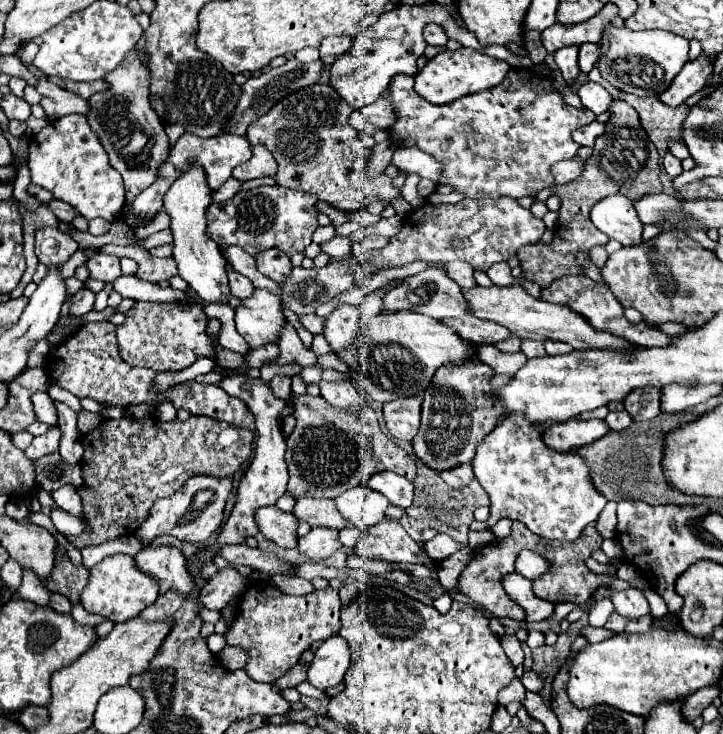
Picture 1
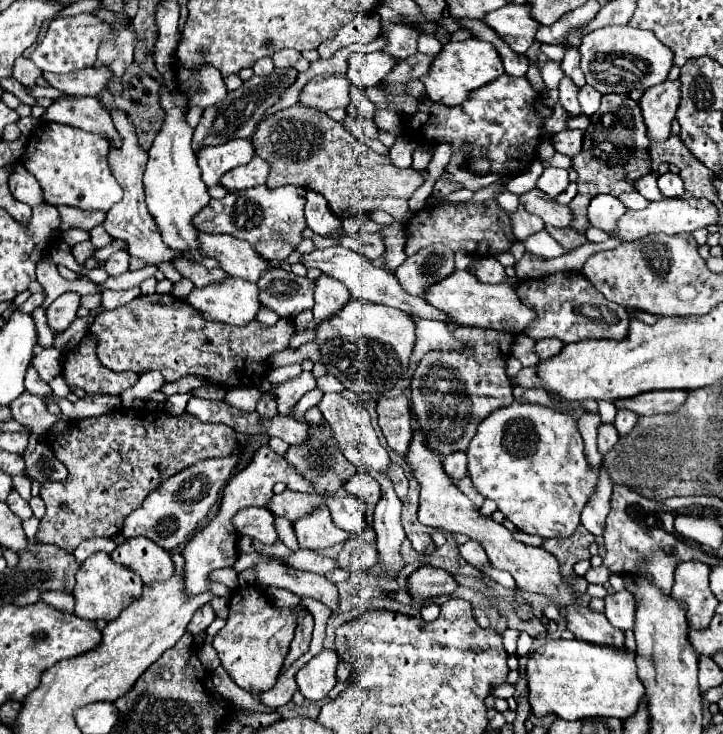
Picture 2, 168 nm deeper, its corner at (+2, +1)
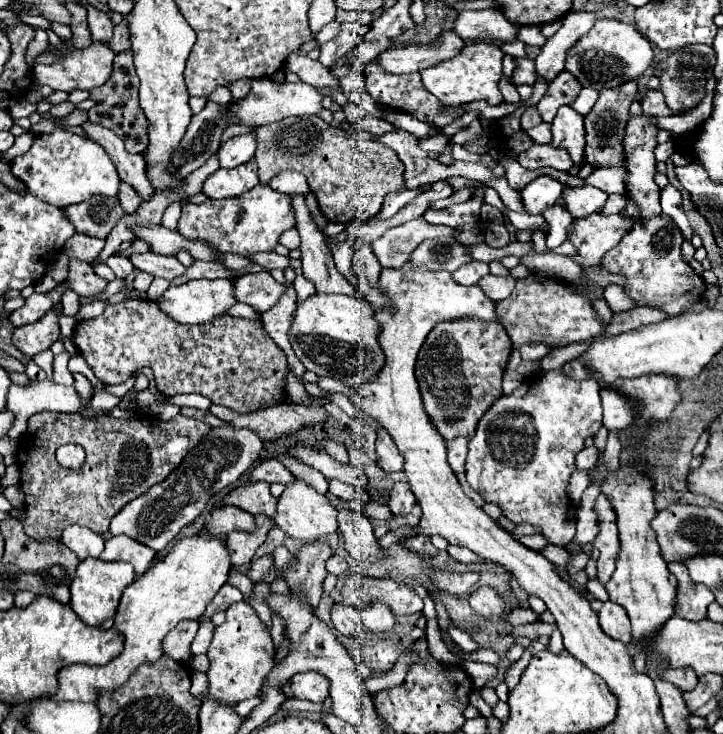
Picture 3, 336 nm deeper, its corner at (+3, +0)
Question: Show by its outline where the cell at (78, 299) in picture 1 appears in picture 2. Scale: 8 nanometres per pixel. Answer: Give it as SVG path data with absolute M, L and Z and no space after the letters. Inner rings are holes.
M65 292L65 294L61 294L61 296L59 296L55 302L51 302L51 304L47 306L47 310L45 310L49 328L51 328L55 334L67 330L69 324L75 320L77 308L79 308L79 294L75 294L75 292Z

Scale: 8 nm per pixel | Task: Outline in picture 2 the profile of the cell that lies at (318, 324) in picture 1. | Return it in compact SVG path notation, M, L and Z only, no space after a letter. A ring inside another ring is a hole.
M149 294L137 296L125 306L119 306L109 312L101 312L91 324L91 334L97 338L97 356L113 372L139 372L139 370L159 370L165 382L177 382L183 376L201 376L217 386L253 386L257 388L265 378L267 360L271 354L287 348L289 338L295 334L295 328L289 320L279 318L277 324L265 326L257 320L249 326L231 326L223 322L207 322L201 318L187 302L171 294Z

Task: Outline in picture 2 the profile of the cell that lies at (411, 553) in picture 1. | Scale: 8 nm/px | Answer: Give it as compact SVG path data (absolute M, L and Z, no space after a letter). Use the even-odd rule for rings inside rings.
M349 538L343 544L343 550L337 554L335 562L337 562L337 568L349 570L349 572L369 570L377 564L377 550L371 544Z

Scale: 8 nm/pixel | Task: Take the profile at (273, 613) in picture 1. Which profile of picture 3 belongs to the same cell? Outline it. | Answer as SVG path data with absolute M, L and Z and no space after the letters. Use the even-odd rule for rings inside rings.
M246 601L232 603L226 611L226 621L216 627L212 645L208 647L208 681L210 681L210 695L222 703L234 705L250 697L258 697L260 689L266 681L266 675L274 667L274 639L266 627L266 623L260 621L254 607Z

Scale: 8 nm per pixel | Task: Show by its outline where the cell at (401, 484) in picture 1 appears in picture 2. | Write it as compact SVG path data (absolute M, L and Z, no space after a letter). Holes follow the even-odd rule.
M353 474L349 478L349 482L343 484L343 490L347 494L353 494L353 496L361 498L367 504L377 504L377 500L381 496L379 484L371 476L367 476L367 474Z

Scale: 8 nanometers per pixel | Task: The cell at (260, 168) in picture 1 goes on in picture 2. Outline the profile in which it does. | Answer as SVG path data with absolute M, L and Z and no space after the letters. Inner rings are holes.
M253 156L249 164L245 166L237 166L229 172L225 172L221 176L221 186L227 188L229 192L239 192L245 188L255 188L265 184L269 174L269 166L265 166L265 160L261 160L259 156Z

